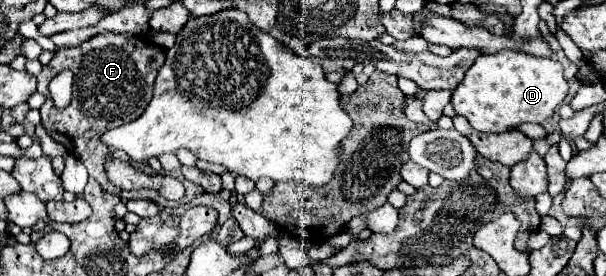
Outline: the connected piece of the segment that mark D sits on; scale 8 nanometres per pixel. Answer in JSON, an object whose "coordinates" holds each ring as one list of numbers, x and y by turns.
{"coordinates":[[499,51,491,55,479,55,475,59,475,63,467,69,461,85,453,91,451,103,455,113,463,115,471,123,471,127,475,127,477,131,503,133,521,123,545,123,553,115,553,111,565,101,567,91,569,91,569,85,563,77,561,63,549,57,535,57,519,51]]}

